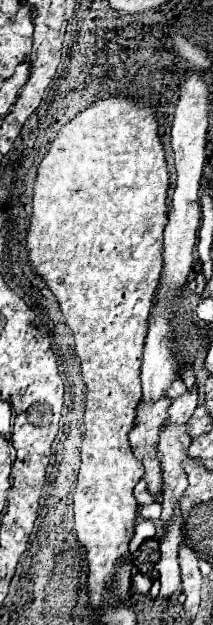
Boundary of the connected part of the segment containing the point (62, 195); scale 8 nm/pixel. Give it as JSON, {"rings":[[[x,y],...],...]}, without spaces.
{"rings":[[[108,97],[84,109],[60,129],[48,155],[40,163],[32,197],[32,223],[26,243],[28,257],[34,271],[44,277],[46,285],[56,295],[62,315],[74,333],[76,353],[82,363],[82,379],[88,389],[84,405],[86,431],[80,443],[80,469],[72,495],[72,513],[78,543],[86,549],[86,589],[92,609],[100,609],[108,595],[126,599],[132,583],[134,563],[128,543],[134,537],[138,517],[134,487],[142,479],[144,467],[134,457],[128,433],[134,427],[136,409],[142,397],[140,363],[148,333],[148,317],[154,305],[154,291],[162,273],[168,179],[164,149],[152,109],[126,97]]]}

